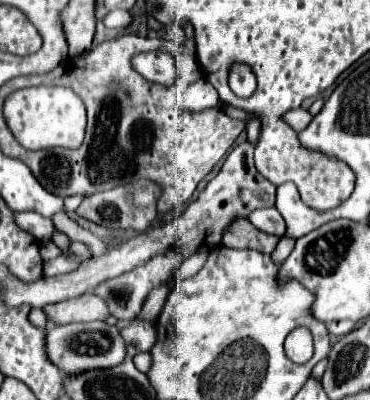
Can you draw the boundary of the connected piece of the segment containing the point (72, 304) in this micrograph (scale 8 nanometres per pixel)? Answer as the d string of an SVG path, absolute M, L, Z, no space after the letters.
M87 292L79 298L71 298L57 304L47 304L43 308L47 320L53 324L69 324L69 322L95 322L105 320L109 316L107 304L93 292Z

